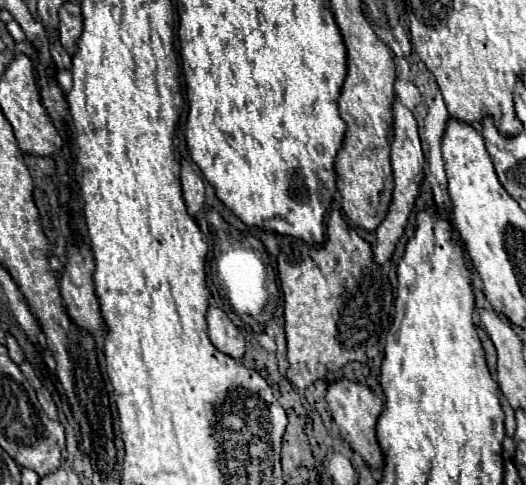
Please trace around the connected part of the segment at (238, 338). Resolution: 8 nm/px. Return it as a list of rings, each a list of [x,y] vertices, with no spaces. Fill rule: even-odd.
[[[208,309],[208,335],[214,347],[234,359],[242,359],[246,353],[246,339],[240,329],[230,321],[230,317],[218,309]]]

